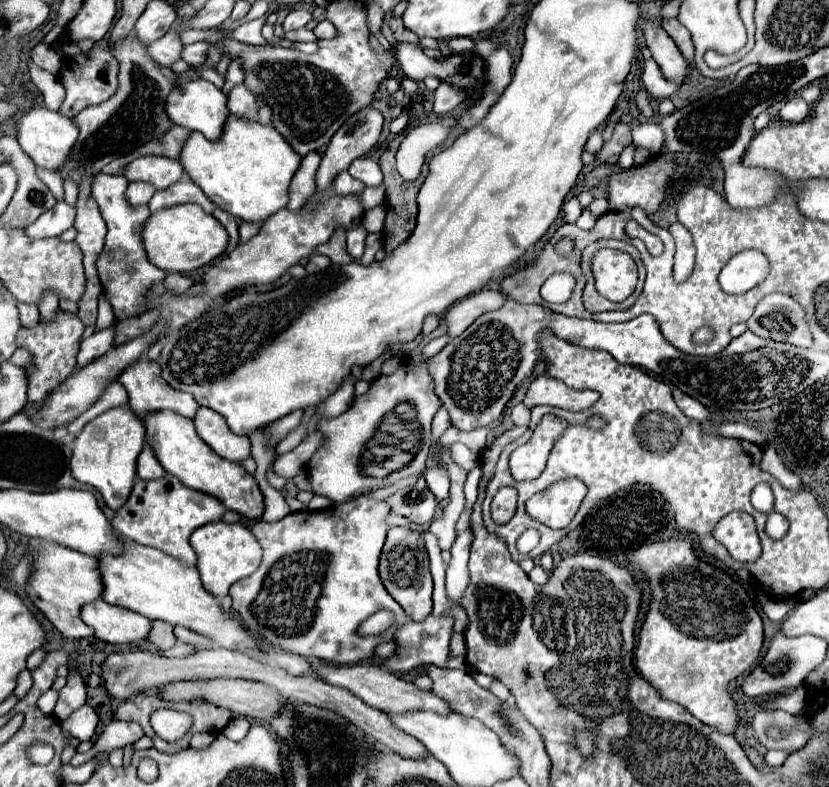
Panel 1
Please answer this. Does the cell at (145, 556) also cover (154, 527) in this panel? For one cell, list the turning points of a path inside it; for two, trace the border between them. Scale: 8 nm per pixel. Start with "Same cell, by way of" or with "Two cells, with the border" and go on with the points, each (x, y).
Two cells, with the border (118, 534), (122, 534), (137, 544), (155, 547), (167, 553), (170, 557), (175, 557), (184, 565), (197, 566)

